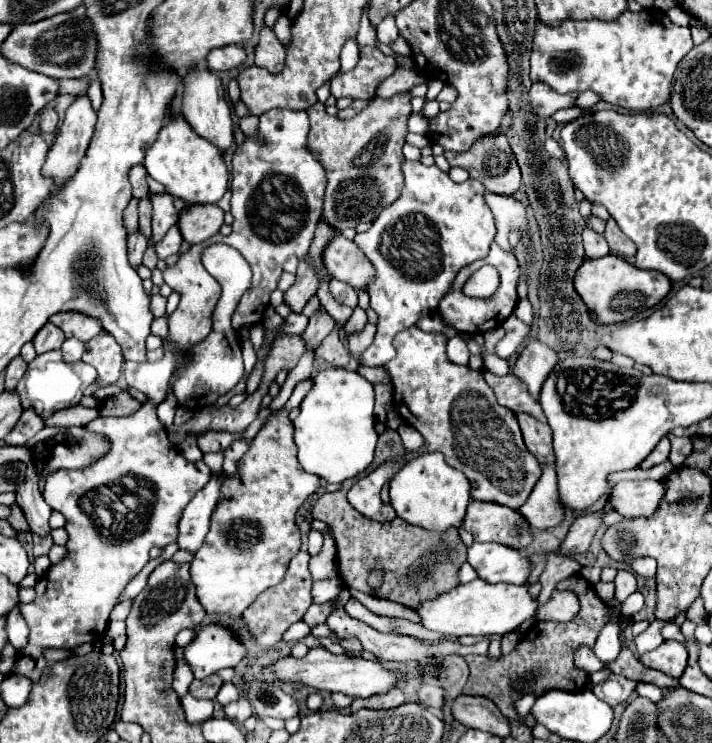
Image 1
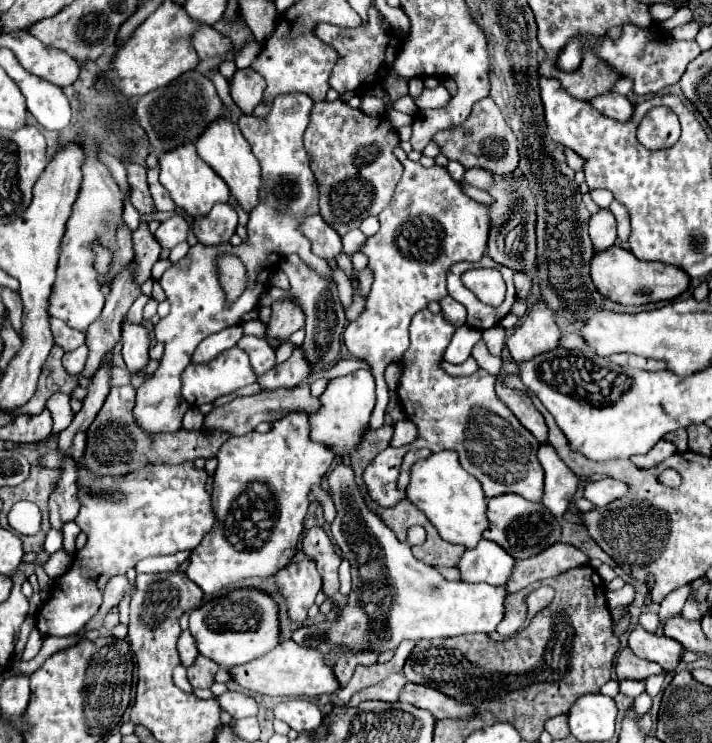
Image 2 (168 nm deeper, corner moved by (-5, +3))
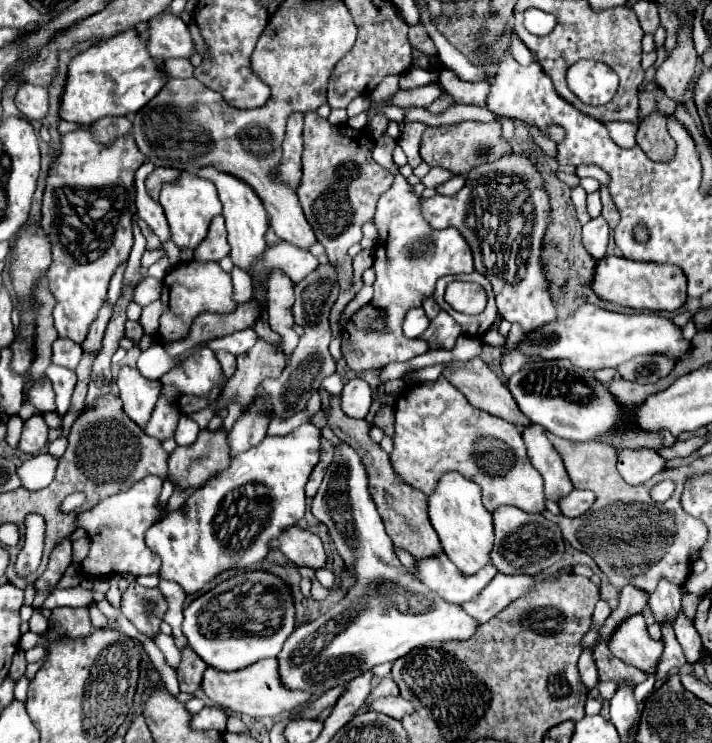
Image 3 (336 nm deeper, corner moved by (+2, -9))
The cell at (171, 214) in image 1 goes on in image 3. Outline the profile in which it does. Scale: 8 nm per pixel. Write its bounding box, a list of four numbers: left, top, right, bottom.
[146,168,178,200]

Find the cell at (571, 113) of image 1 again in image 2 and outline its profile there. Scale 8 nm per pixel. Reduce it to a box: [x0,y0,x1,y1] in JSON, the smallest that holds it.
[591,94,633,122]

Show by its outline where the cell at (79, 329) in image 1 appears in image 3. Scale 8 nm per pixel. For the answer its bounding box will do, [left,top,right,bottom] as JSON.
[40,128,144,342]

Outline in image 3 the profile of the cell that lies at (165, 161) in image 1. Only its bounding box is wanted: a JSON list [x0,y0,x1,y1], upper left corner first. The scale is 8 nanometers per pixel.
[160,170,222,250]

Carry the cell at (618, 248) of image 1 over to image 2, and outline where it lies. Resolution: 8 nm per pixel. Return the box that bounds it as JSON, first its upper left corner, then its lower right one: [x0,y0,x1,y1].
[609,200,631,242]

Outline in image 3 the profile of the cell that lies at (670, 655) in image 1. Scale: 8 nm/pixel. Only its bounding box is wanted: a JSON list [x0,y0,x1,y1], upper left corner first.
[608,614,664,674]

